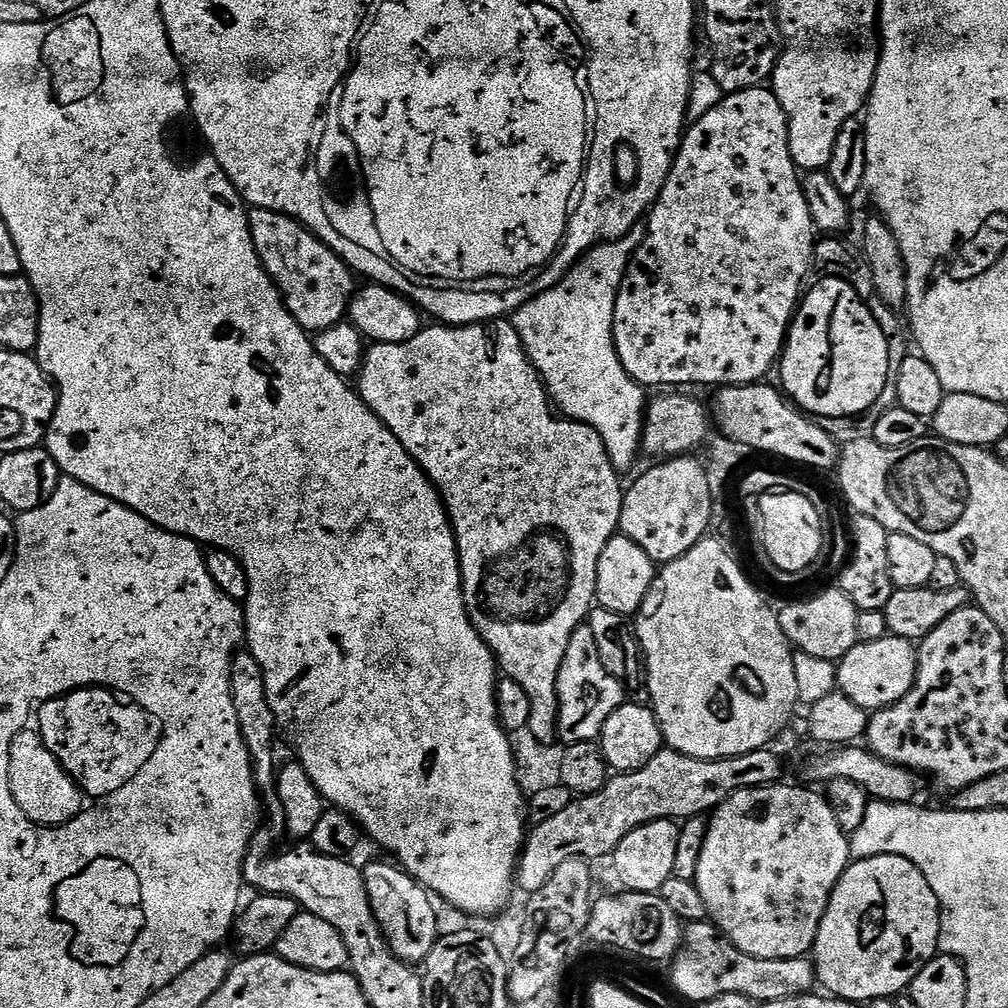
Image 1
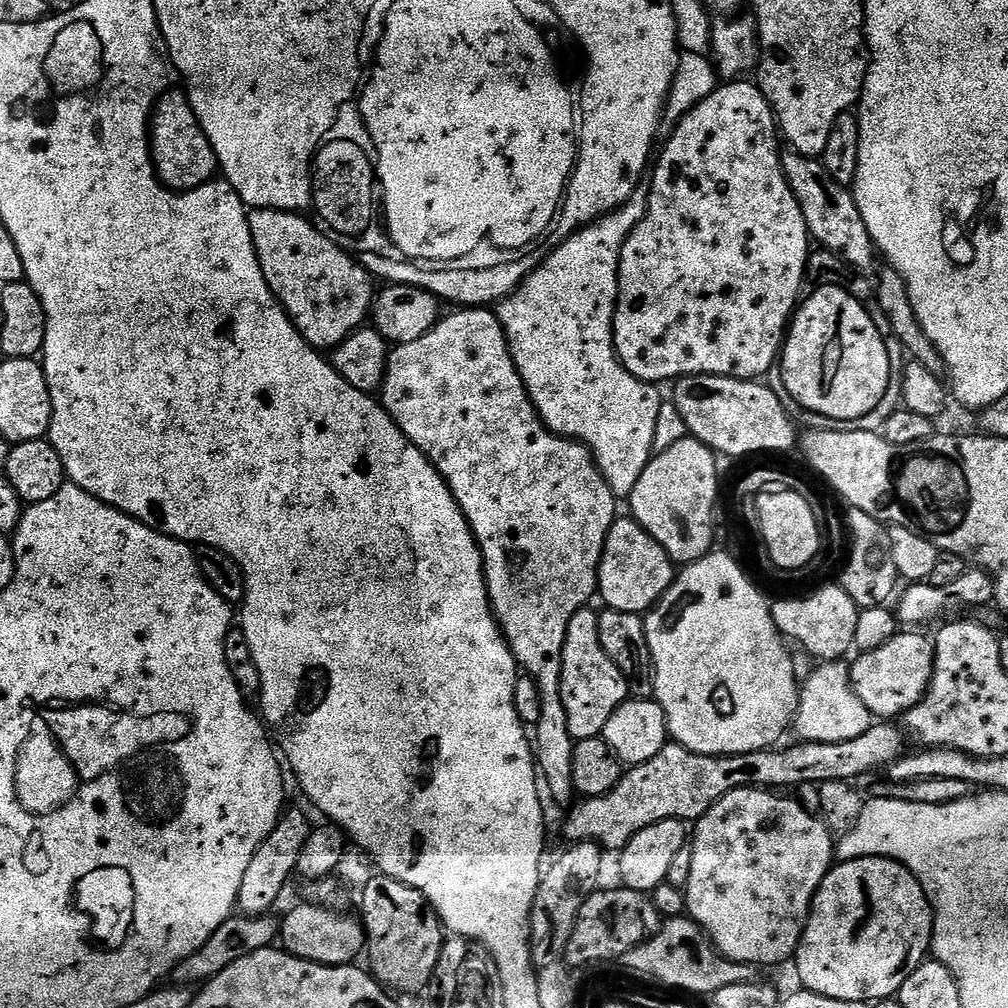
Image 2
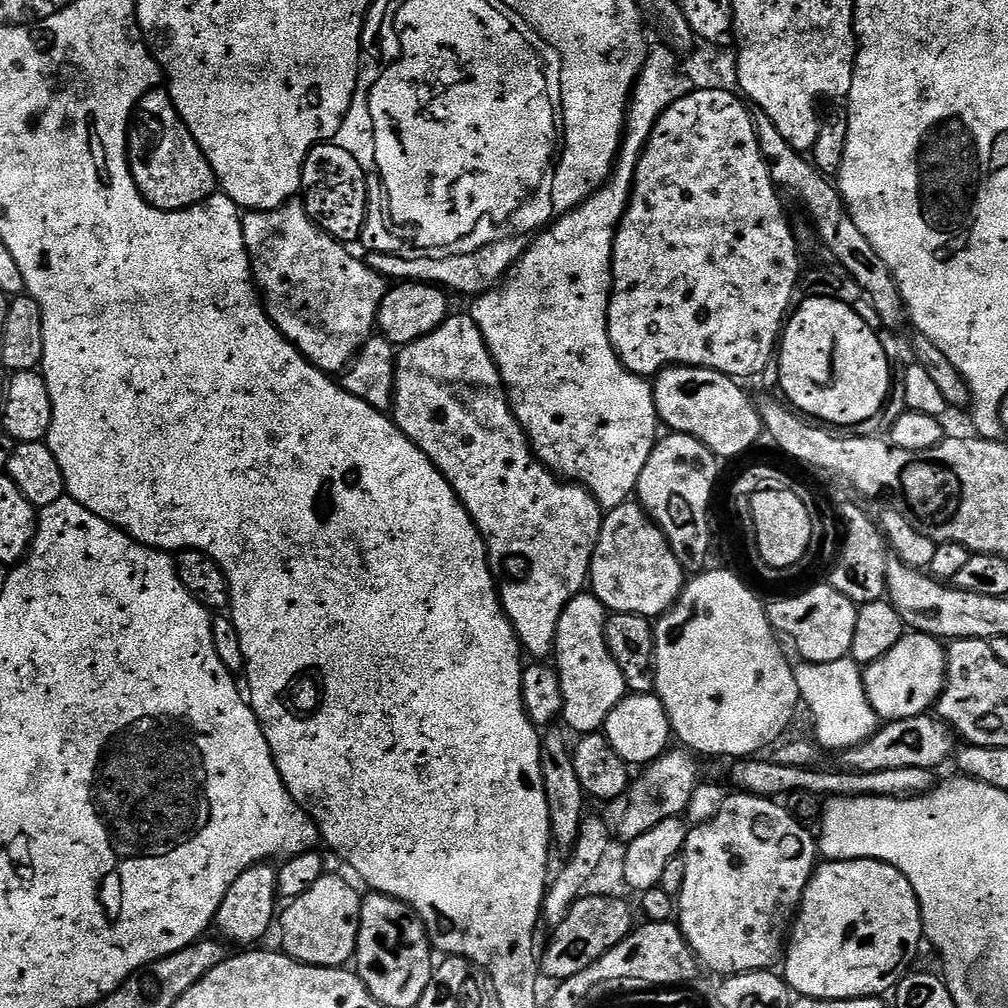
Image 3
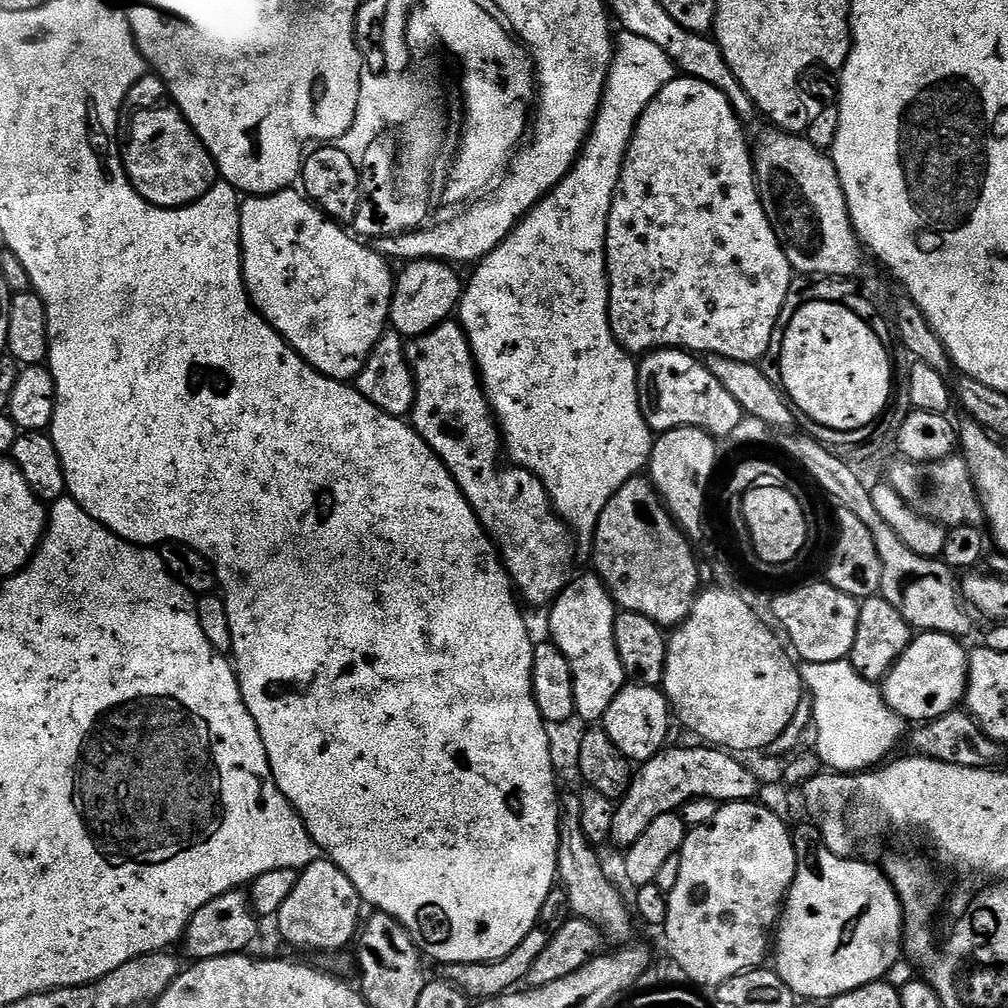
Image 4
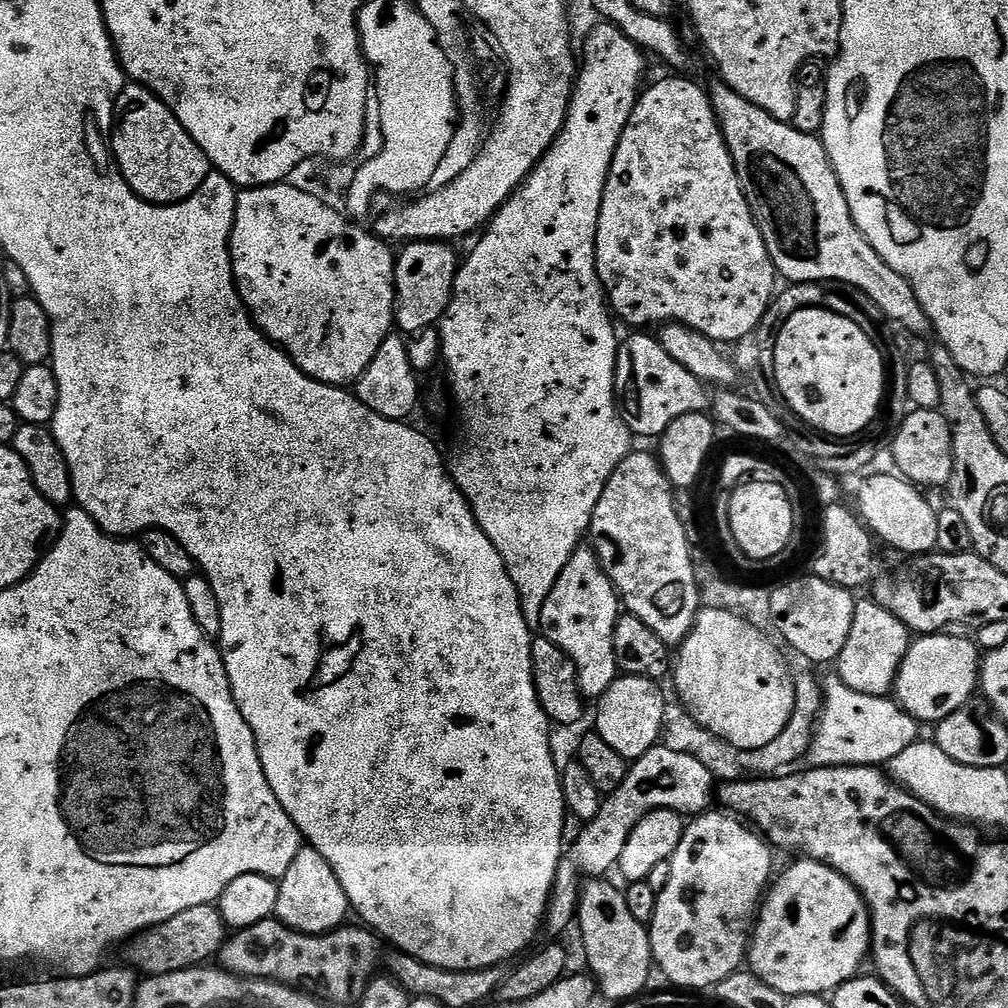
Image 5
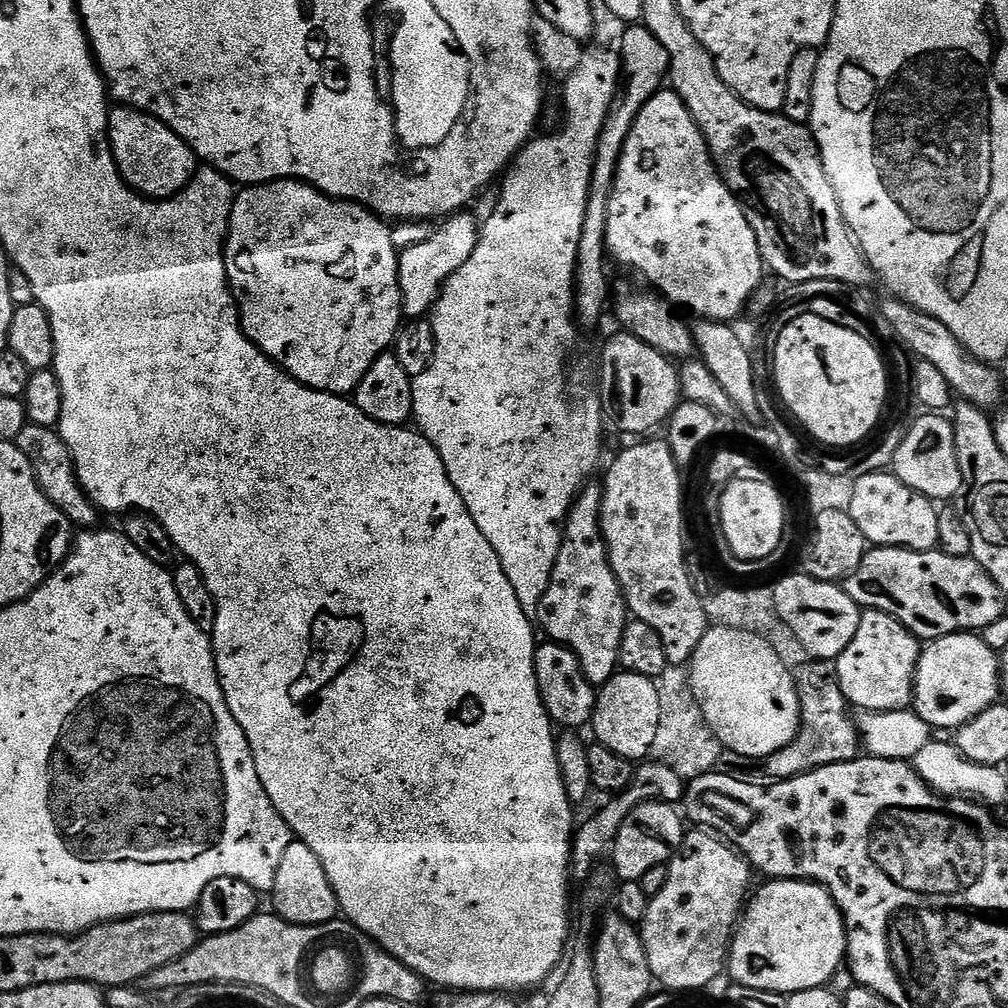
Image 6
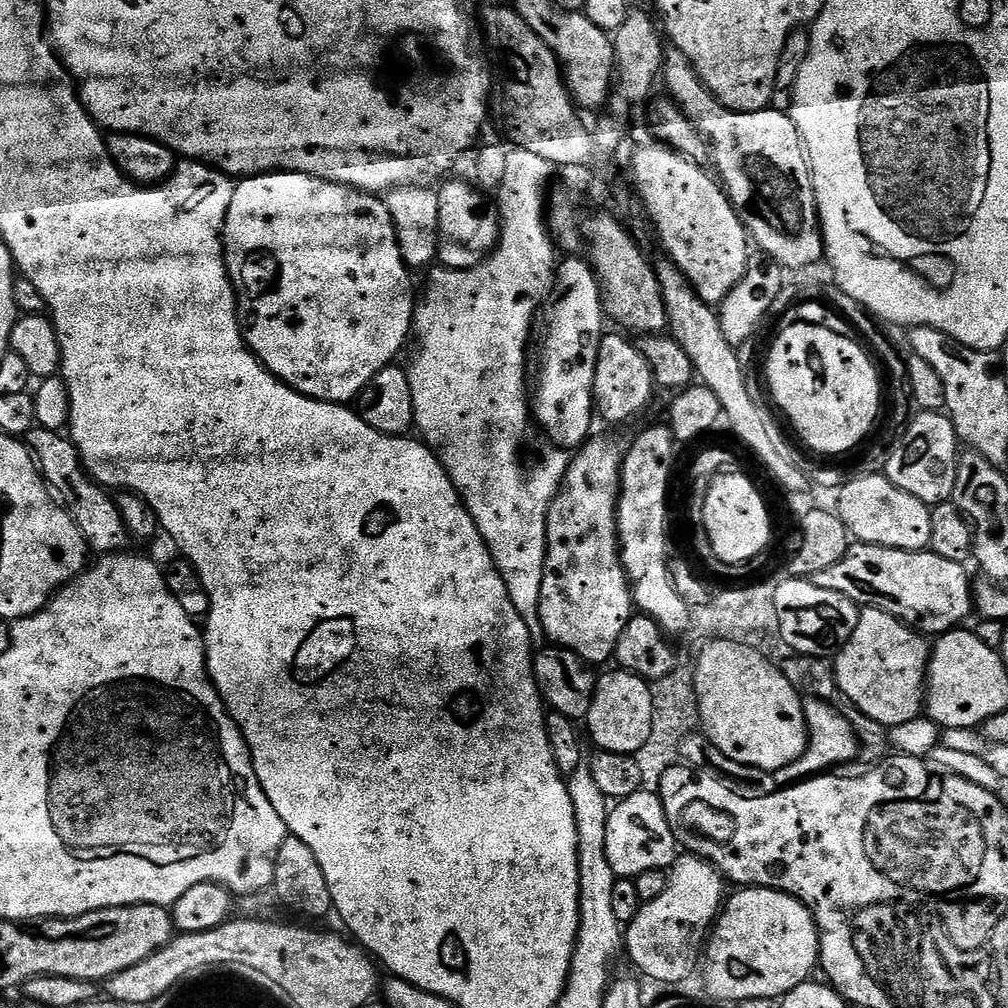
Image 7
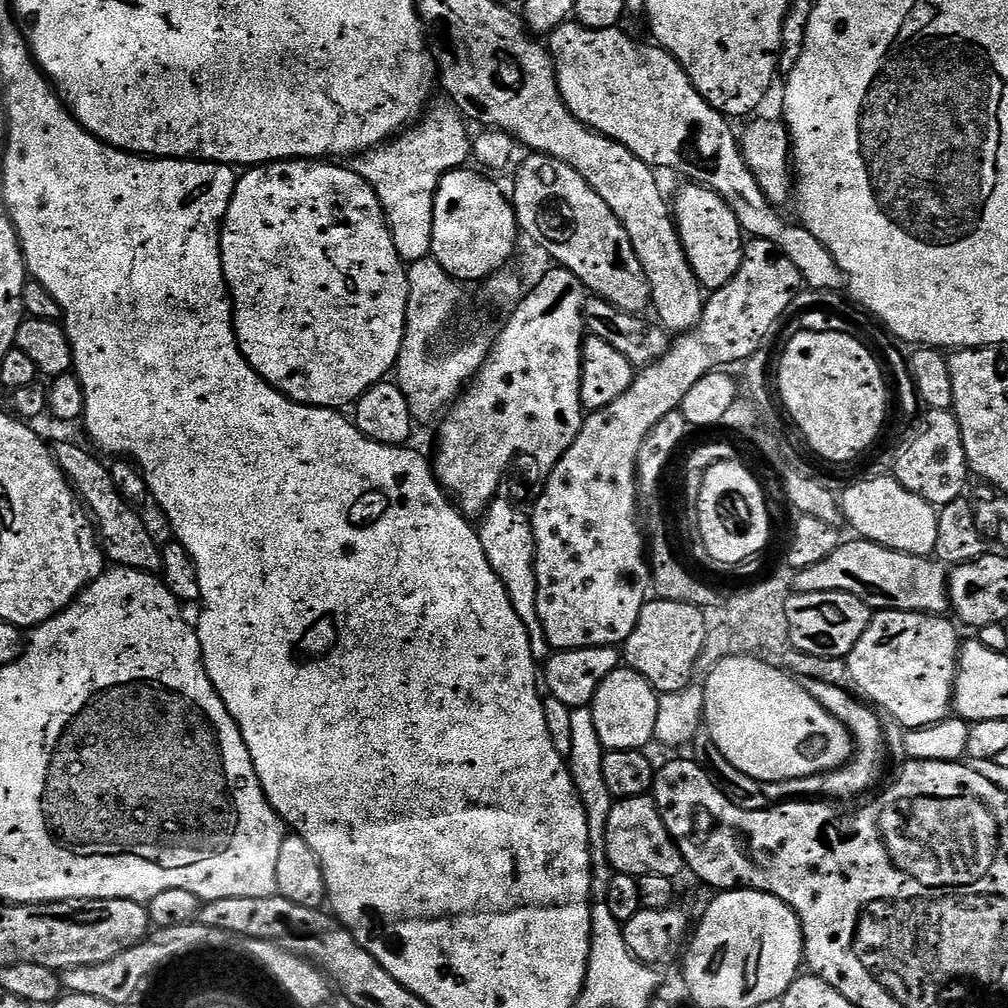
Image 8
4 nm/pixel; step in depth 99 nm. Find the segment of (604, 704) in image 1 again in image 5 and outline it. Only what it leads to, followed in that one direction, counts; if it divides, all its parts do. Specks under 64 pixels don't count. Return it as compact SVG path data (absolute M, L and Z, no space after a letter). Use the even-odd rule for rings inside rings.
M577 548L558 582L554 582L554 590L550 590L550 598L546 598L546 606L542 606L539 631L574 662L580 692L586 698L600 697L617 678L614 626L621 614L622 601L616 595L616 587L604 573L595 548Z

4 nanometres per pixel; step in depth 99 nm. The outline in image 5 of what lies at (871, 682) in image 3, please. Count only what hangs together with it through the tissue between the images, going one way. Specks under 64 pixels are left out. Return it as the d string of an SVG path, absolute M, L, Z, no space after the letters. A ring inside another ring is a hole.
M924 634L913 639L896 675L895 699L917 722L929 726L945 720L977 695L982 652L971 639L949 634Z

